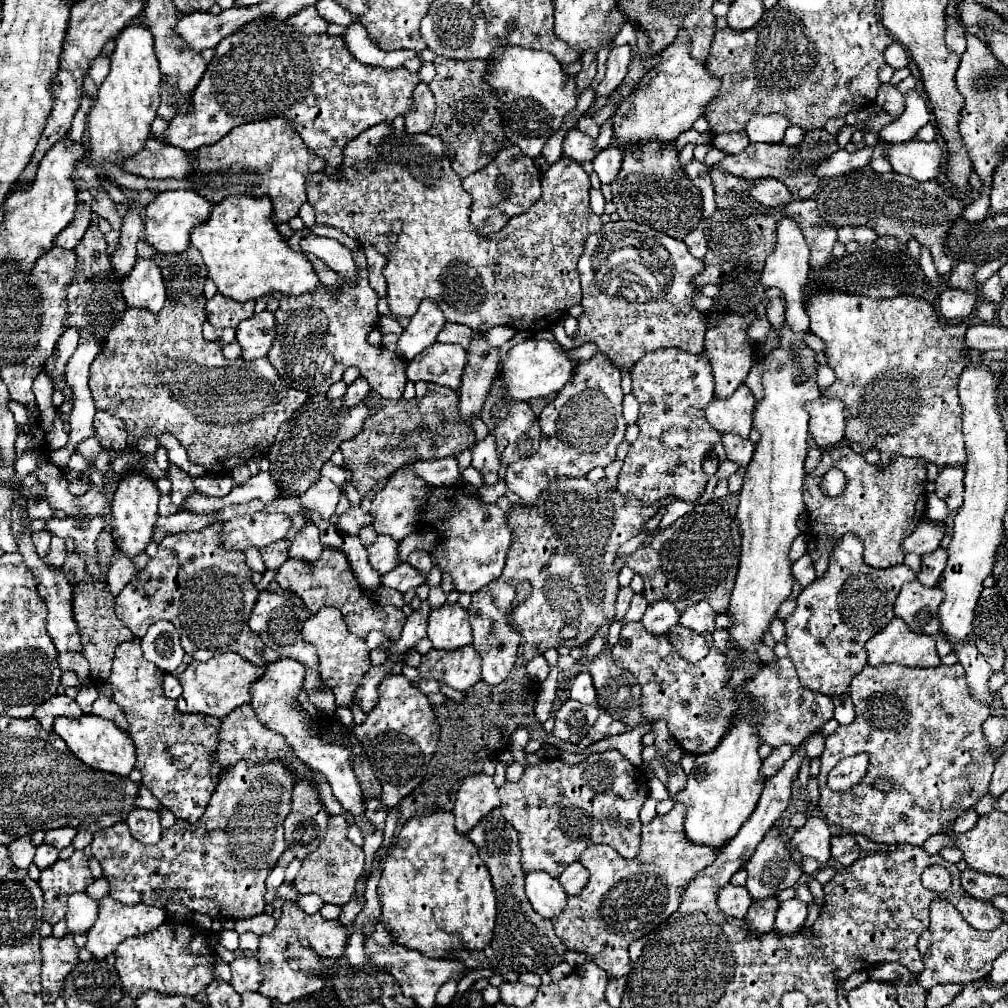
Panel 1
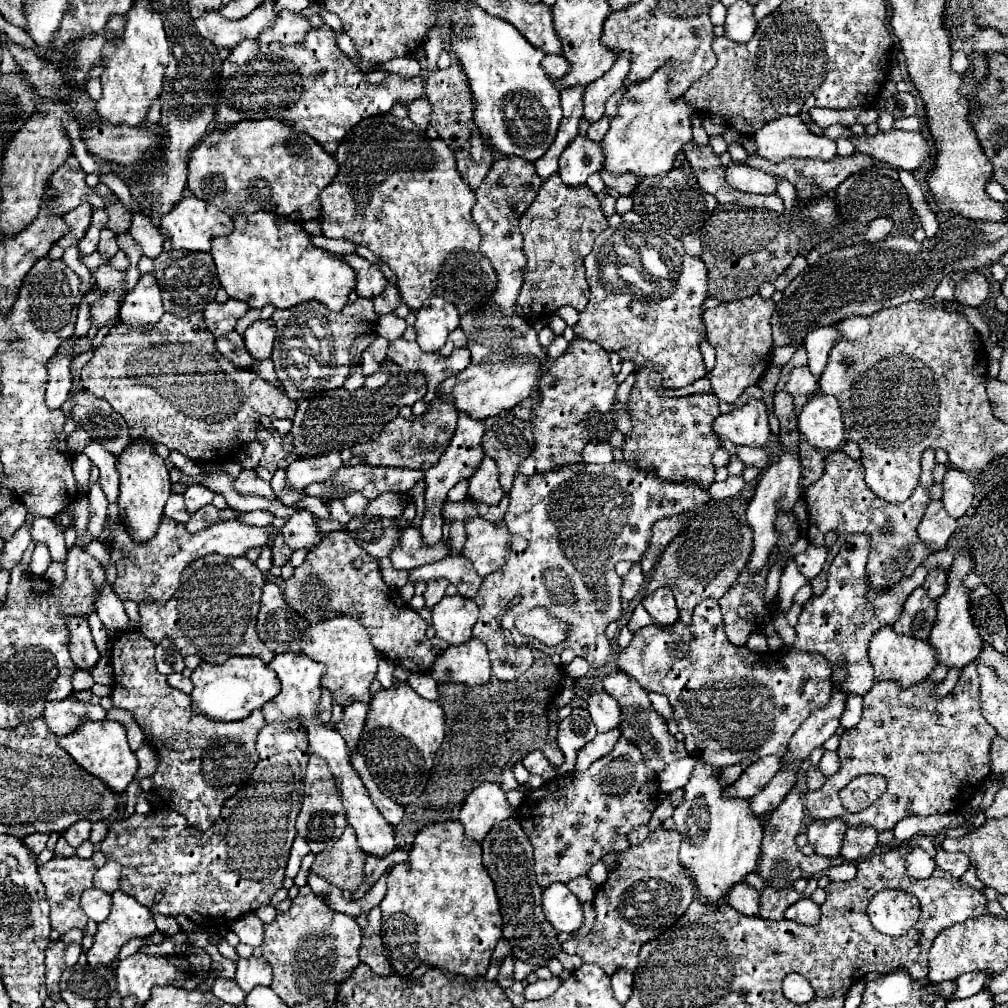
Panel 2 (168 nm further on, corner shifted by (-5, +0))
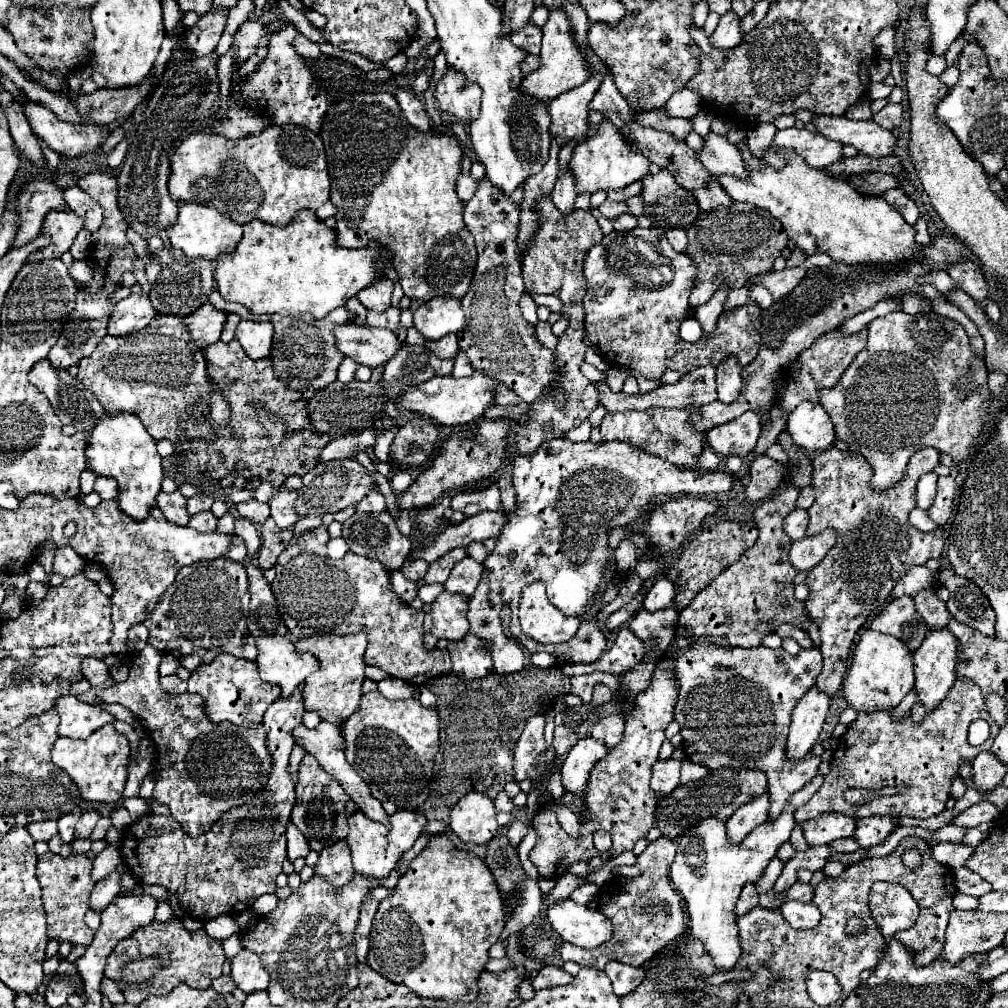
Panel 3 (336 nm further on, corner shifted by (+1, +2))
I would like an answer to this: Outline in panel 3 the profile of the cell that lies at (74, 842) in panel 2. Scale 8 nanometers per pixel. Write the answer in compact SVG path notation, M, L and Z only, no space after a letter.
M88 810L88 812L84 812L82 816L80 816L80 820L78 820L78 824L76 824L76 838L88 838L90 834L92 834L92 830L94 830L94 826L96 826L96 822L100 820L100 814L98 812L94 812L94 810Z

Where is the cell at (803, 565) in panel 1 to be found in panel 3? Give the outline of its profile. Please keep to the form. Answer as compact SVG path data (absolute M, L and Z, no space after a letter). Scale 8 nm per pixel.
M822 530L816 536L806 536L792 544L790 548L790 562L798 570L812 570L834 546L836 534L834 530Z

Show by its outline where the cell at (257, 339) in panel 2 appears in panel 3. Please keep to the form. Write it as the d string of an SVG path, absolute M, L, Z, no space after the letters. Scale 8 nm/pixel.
M242 320L236 328L236 340L246 350L246 354L254 360L270 356L272 334L274 334L274 328L270 322Z

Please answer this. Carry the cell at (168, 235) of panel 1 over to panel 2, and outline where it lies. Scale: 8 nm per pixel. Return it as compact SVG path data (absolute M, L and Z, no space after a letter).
M184 196L180 202L174 204L172 212L162 216L162 228L168 230L174 250L184 248L184 250L210 252L210 238L232 232L232 218L228 214L220 212L214 204L208 204L196 196Z

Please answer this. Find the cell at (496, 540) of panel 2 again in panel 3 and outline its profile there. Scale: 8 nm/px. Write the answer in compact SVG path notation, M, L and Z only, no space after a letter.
M472 542L472 544L468 546L468 556L474 558L476 562L484 562L486 556L488 556L488 552L486 552L484 544L480 544L480 542Z

